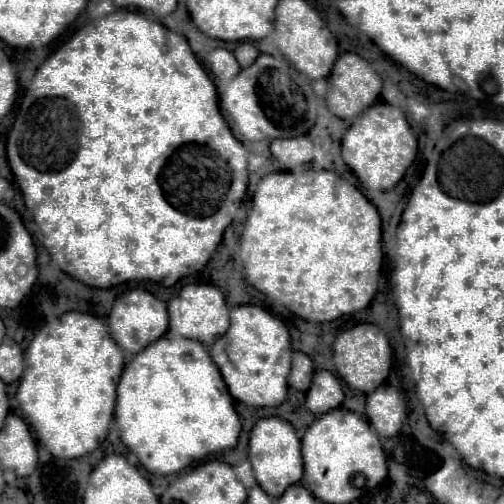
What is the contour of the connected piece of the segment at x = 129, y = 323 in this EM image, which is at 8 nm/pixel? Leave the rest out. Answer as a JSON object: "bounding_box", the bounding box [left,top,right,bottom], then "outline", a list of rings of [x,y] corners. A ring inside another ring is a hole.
{"bounding_box":[109,289,167,353],"outline":[[[133,289],[123,293],[109,315],[109,331],[111,337],[117,341],[117,345],[127,351],[127,353],[139,353],[143,351],[149,343],[157,341],[159,337],[163,337],[167,333],[167,305],[163,301],[159,301],[153,293],[145,291],[145,289]]]}

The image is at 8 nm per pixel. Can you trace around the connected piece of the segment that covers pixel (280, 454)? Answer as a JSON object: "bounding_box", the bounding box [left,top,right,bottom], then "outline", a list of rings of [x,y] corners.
{"bounding_box":[249,417,303,497],"outline":[[[265,417],[255,423],[249,439],[249,459],[251,459],[257,483],[271,497],[281,497],[287,487],[299,483],[303,477],[301,441],[297,439],[293,427],[285,419]]]}

